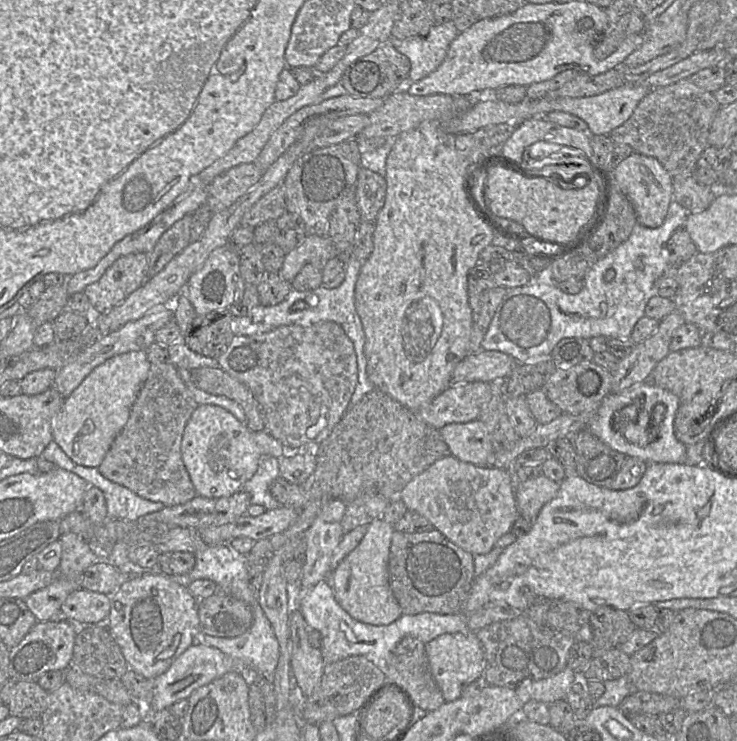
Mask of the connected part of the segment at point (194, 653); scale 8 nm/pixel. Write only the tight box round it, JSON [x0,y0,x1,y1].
[144,644,258,712]

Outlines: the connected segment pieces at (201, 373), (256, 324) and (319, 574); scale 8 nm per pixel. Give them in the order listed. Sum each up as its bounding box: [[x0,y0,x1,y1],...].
[[191,367,265,432],[231,254,376,411],[300,499,346,588]]

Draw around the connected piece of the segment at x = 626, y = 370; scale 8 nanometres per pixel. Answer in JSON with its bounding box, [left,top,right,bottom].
[612,311,684,393]

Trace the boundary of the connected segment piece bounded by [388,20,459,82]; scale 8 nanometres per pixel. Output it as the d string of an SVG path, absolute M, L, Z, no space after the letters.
M453 21L435 24L425 37L415 36L399 40L390 37L390 43L405 55L411 64L409 82L417 82L436 70L446 57L449 45L458 36Z

